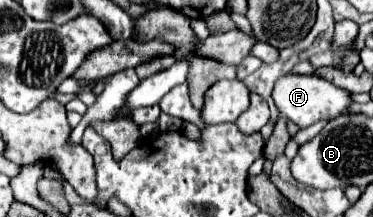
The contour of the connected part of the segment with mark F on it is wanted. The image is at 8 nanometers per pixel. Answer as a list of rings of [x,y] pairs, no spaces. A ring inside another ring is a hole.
[[[286,74],[282,76],[272,92],[274,104],[278,112],[294,122],[300,130],[308,128],[320,120],[334,120],[338,116],[352,116],[350,104],[352,104],[352,94],[348,90],[342,90],[318,76],[296,76],[296,74]]]

